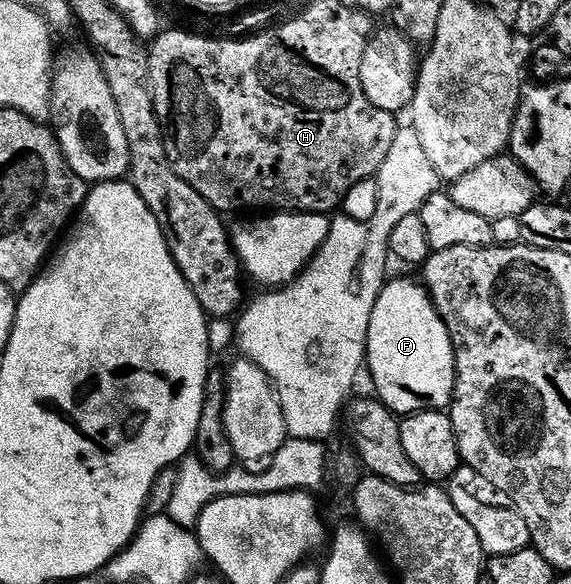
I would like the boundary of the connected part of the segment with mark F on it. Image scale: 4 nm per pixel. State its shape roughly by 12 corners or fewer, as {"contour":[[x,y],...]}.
{"contour":[[413,279],[380,288],[364,342],[400,417],[447,408],[446,325]]}

